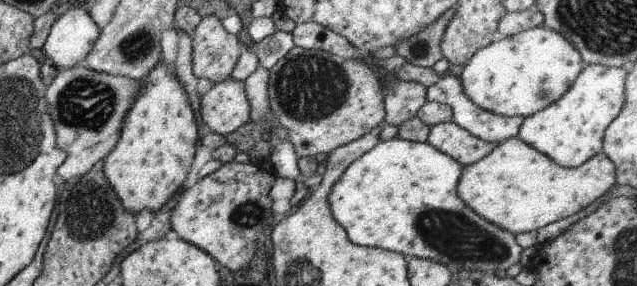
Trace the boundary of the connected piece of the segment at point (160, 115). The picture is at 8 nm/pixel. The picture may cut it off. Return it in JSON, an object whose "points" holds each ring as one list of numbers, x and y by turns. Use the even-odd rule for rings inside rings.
{"points":[[163,61,158,62,152,71,141,80,143,85,139,95,133,100,131,108,124,116,121,133,112,151,102,160,103,172,111,188,118,196,122,207,132,215,149,209,151,213,166,205,174,193,182,191,182,183,190,171,194,151,198,145,196,125,192,109,181,83,167,71]]}

